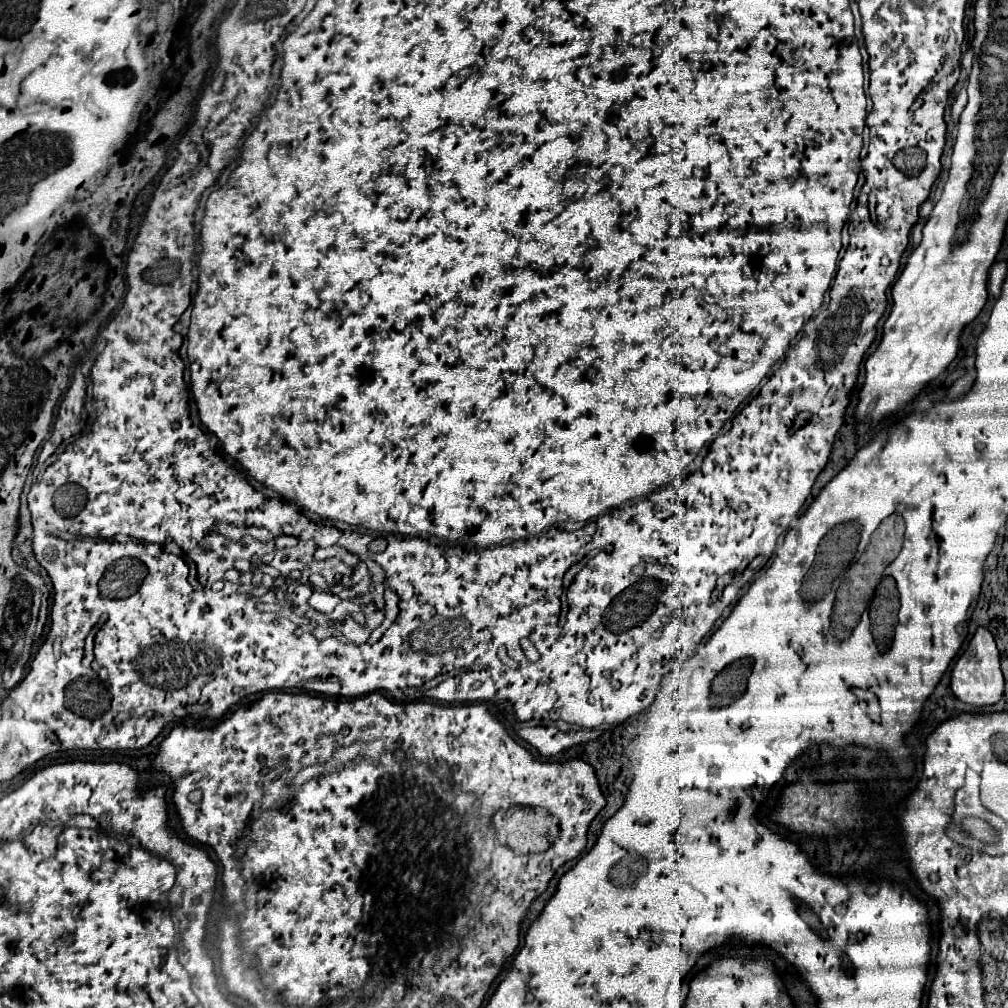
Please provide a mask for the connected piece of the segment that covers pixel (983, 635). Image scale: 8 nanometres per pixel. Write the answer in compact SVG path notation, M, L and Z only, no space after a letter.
M979 627L975 631L973 639L969 641L967 649L957 659L957 663L955 663L953 671L951 671L951 691L963 703L991 705L991 703L997 703L1001 699L1003 683L1005 681L1003 681L1003 673L1001 673L1001 667L999 667L999 649L995 645L995 639L993 639L989 629Z

